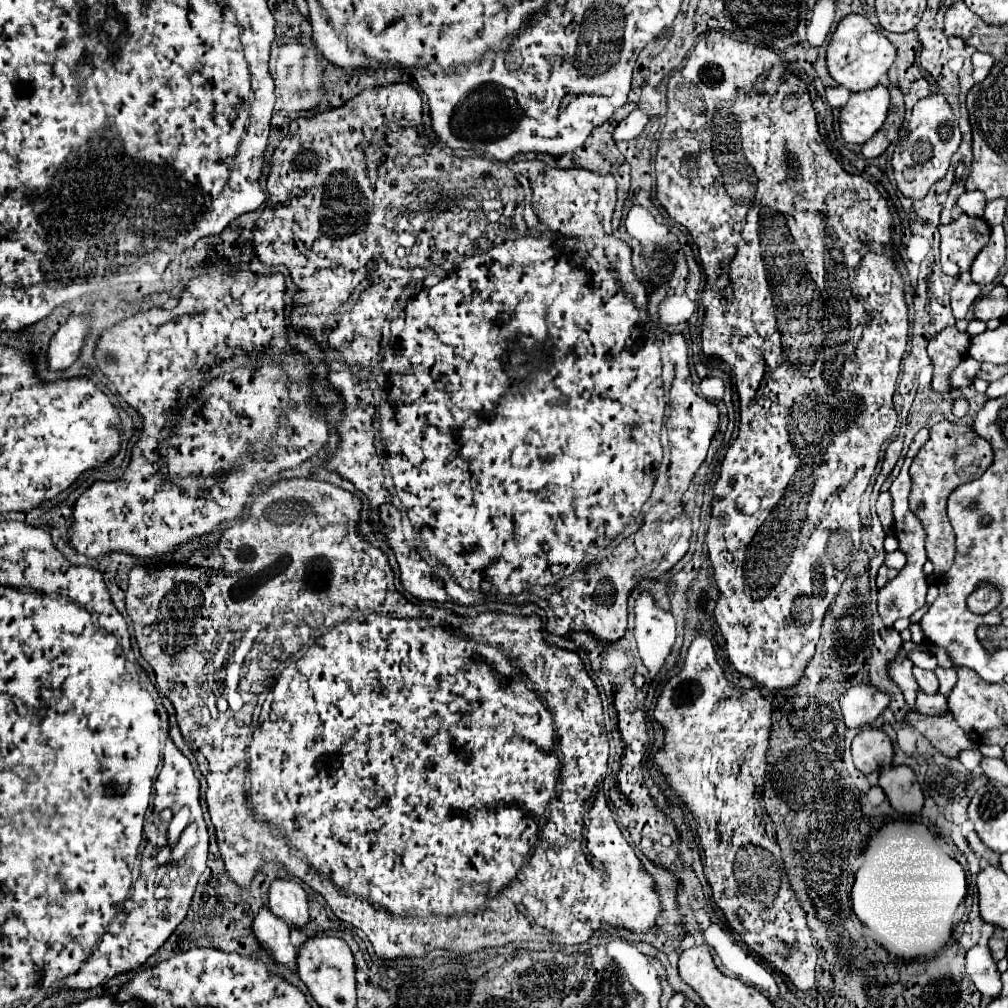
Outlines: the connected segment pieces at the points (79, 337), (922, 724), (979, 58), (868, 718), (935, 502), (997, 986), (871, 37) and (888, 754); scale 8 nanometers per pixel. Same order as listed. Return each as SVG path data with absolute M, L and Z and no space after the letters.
M73 316L55 332L47 348L47 368L51 372L65 370L79 358L79 350L83 346L87 328L89 328L87 318Z
M907 712L905 720L909 726L919 730L931 742L933 748L937 748L947 758L959 758L959 754L963 750L979 748L979 744L971 742L971 738L967 738L967 734L963 734L963 730L959 728L959 724L955 722L951 712L947 712L943 716L941 714L925 716L925 714Z
M975 52L973 54L973 68L975 70L985 70L985 72L989 72L991 70L991 66L995 66L995 58L991 56L991 54L985 54L985 52Z
M869 684L851 686L841 696L841 712L847 728L861 728L869 726L877 720L877 716L889 706L889 696L875 690Z
M943 420L931 426L929 432L931 432L929 440L917 452L909 468L909 474L913 480L909 506L921 520L923 528L927 530L927 544L925 544L927 558L935 566L933 574L941 578L953 566L953 558L955 558L955 534L945 512L945 502L957 486L979 478L991 466L993 450L985 442L985 438L979 438L979 434L971 430L971 426L959 426L959 424L951 424Z
M973 946L967 952L967 974L985 998L1001 994L1001 974L987 946Z
M861 14L845 16L835 28L831 44L827 48L827 68L831 76L837 80L837 84L845 86L851 92L873 88L881 80L881 76L887 74L895 58L897 58L897 48L891 44L891 40L883 34L881 28L871 24L869 18Z
M863 728L853 740L853 762L859 772L871 774L891 764L893 744L891 738L877 728Z

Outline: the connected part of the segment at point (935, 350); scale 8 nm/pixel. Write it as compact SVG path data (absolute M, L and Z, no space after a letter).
M955 326L945 328L935 338L931 338L927 354L933 364L933 380L931 380L933 390L951 392L949 374L967 356L967 350L969 350L969 336L965 332L959 332Z

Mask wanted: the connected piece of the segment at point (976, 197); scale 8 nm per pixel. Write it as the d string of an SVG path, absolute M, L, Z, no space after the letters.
M975 190L975 192L965 192L965 194L959 198L957 204L961 206L961 210L963 210L965 214L979 218L979 216L983 216L983 206L987 204L987 200L983 198L983 194L979 194L979 192Z

